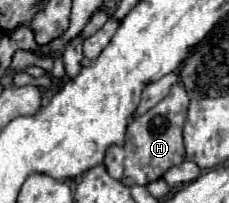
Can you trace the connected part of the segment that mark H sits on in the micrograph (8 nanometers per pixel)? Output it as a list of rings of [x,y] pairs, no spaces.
[[[174,84],[172,92],[158,102],[154,108],[150,108],[146,114],[136,116],[128,126],[128,148],[126,146],[112,146],[106,152],[104,166],[108,174],[116,180],[120,180],[126,186],[148,186],[150,182],[162,178],[172,166],[178,166],[184,162],[186,150],[182,140],[182,128],[186,124],[190,98],[182,84]]]

